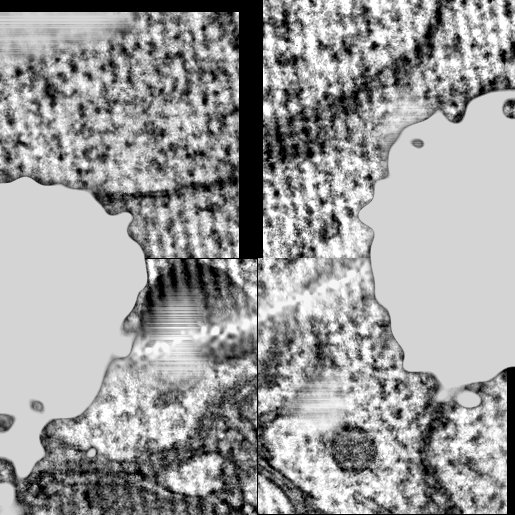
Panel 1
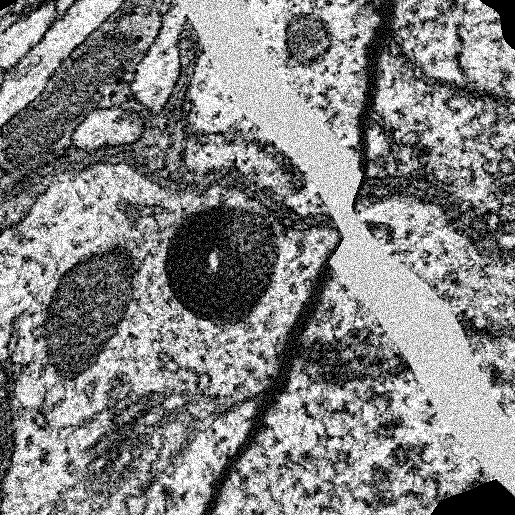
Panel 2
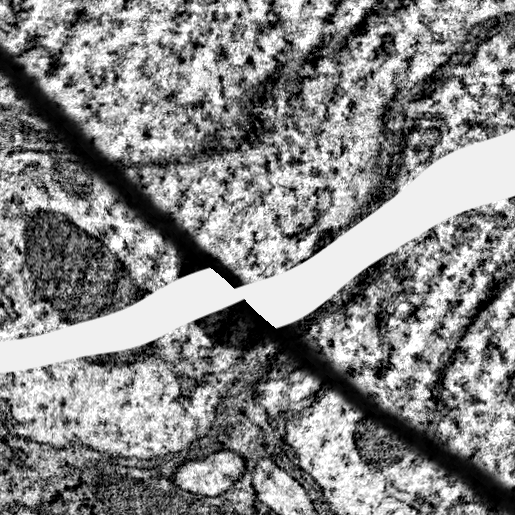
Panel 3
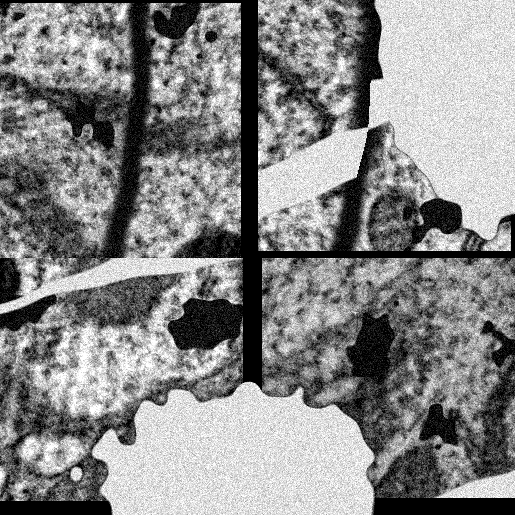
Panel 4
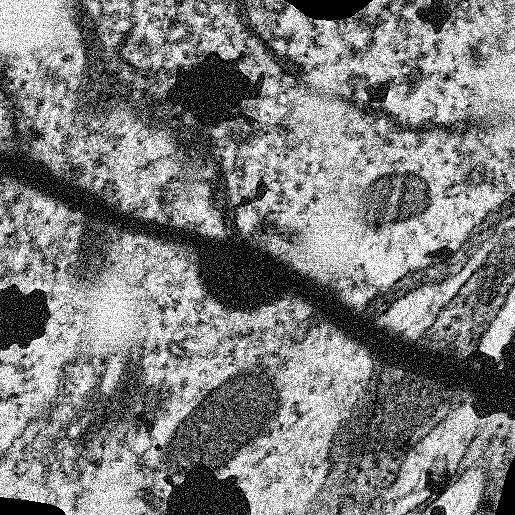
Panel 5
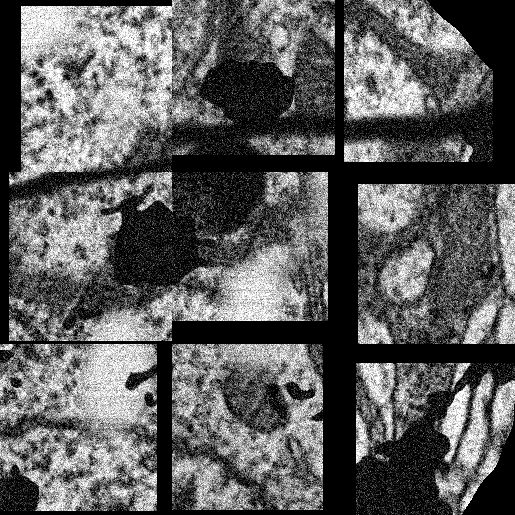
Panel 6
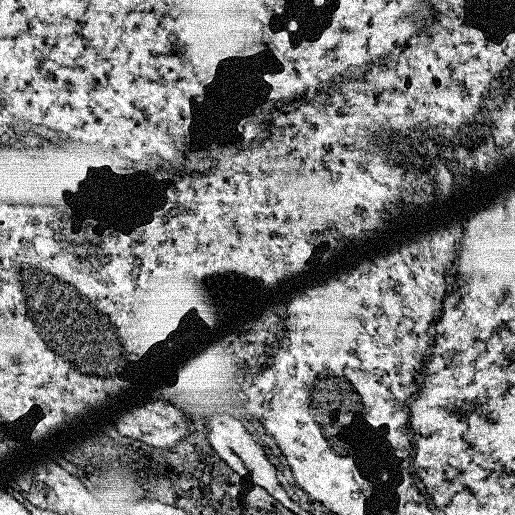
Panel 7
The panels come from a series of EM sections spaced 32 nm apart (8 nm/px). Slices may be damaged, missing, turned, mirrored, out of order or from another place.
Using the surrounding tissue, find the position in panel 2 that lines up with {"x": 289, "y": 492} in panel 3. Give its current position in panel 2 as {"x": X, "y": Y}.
{"x": 163, "y": 75}

